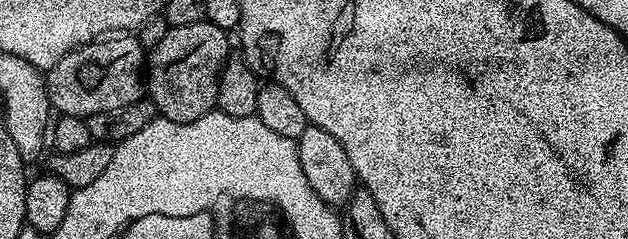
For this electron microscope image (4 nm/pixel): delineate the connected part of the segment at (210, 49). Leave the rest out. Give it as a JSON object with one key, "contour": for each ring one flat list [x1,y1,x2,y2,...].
{"contour":[[204,21,193,25,168,27,165,37,161,37,161,41,157,41,157,45,150,48,148,55,151,56,148,57,147,63,145,59,145,91,162,118,188,123,197,121,197,117,207,114,215,107,215,88,219,82,219,72,229,58,227,39,229,39,228,32]]}

